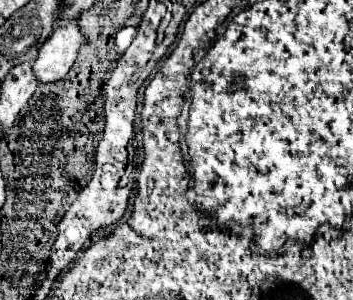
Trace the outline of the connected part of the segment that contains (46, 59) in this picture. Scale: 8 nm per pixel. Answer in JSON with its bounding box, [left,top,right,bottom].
[34,21,84,83]

